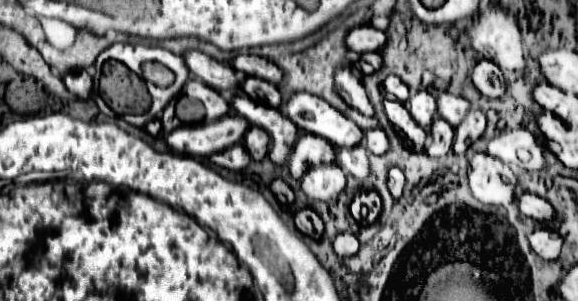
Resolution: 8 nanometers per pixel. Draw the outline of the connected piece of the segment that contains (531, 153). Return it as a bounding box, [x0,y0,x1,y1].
[487,130,546,170]

